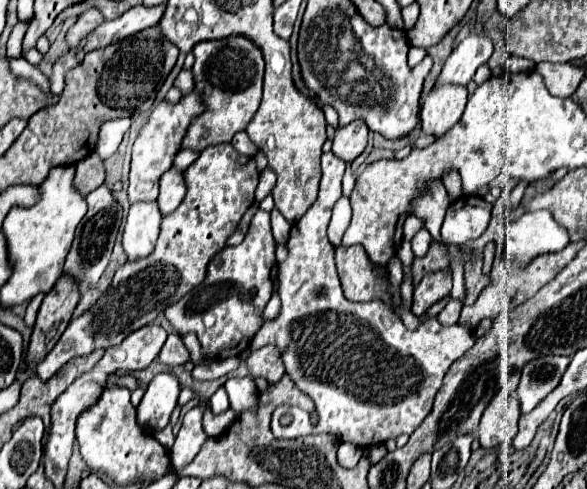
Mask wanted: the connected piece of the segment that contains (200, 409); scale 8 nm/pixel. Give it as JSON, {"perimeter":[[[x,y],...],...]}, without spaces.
{"perimeter":[[[198,403],[194,409],[190,409],[184,415],[182,427],[176,435],[174,447],[170,451],[170,459],[174,461],[174,469],[184,469],[188,463],[192,463],[192,459],[198,455],[198,451],[202,449],[202,445],[208,441],[208,435],[202,427],[202,417],[204,411],[208,409],[208,403]]]}

